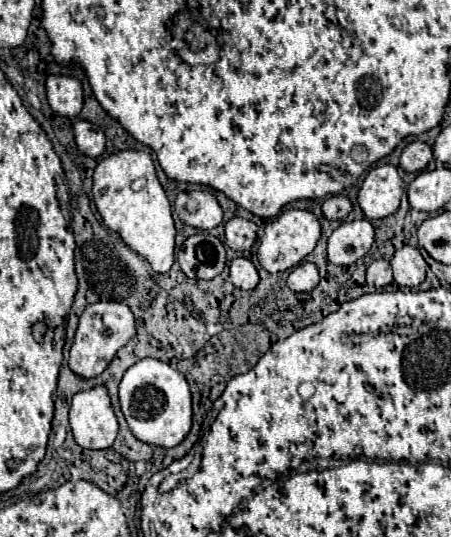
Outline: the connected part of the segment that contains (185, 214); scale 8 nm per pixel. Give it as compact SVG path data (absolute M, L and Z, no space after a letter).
M209 191L179 193L175 199L175 211L185 225L195 229L213 229L223 221L223 209Z

